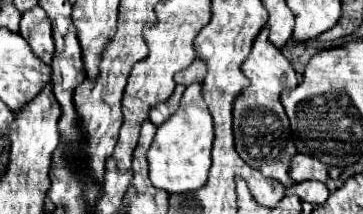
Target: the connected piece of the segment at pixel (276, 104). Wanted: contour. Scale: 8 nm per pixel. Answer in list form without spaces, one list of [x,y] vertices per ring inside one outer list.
[[[263,27],[253,41],[251,55],[241,67],[243,75],[249,79],[249,87],[241,91],[237,101],[233,101],[233,131],[237,153],[253,167],[263,169],[265,177],[273,177],[283,185],[293,185],[289,181],[289,161],[297,153],[293,145],[293,135],[289,127],[289,117],[279,101],[279,95],[287,87],[297,85],[297,75],[285,55],[269,41],[269,27]]]

